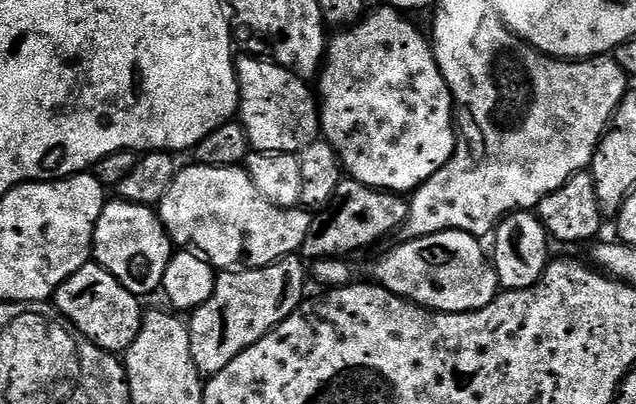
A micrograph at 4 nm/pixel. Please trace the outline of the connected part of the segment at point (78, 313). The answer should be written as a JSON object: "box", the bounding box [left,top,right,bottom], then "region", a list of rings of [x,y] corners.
{"box":[54,264,141,352],"region":[[[89,264],[78,268],[57,288],[54,295],[55,309],[60,311],[77,334],[86,336],[99,349],[109,352],[127,351],[140,331],[141,299],[131,294],[119,280],[101,266]]]}

